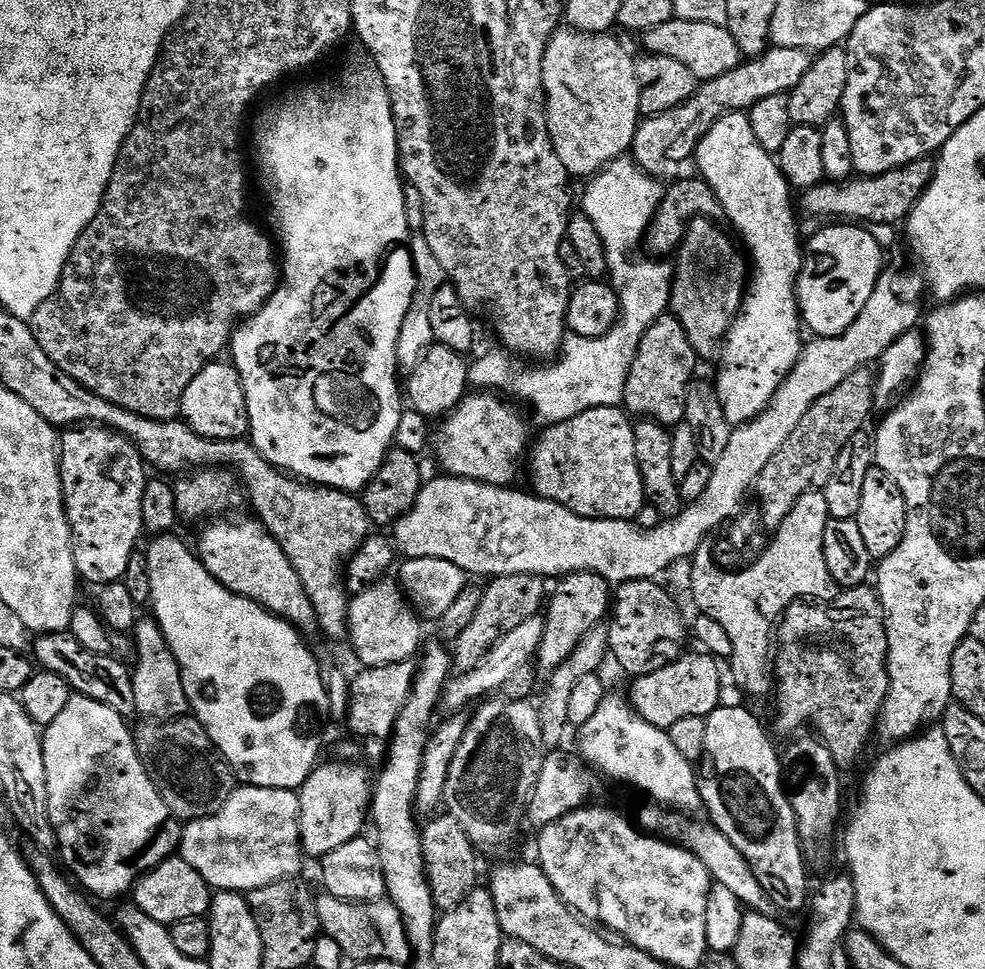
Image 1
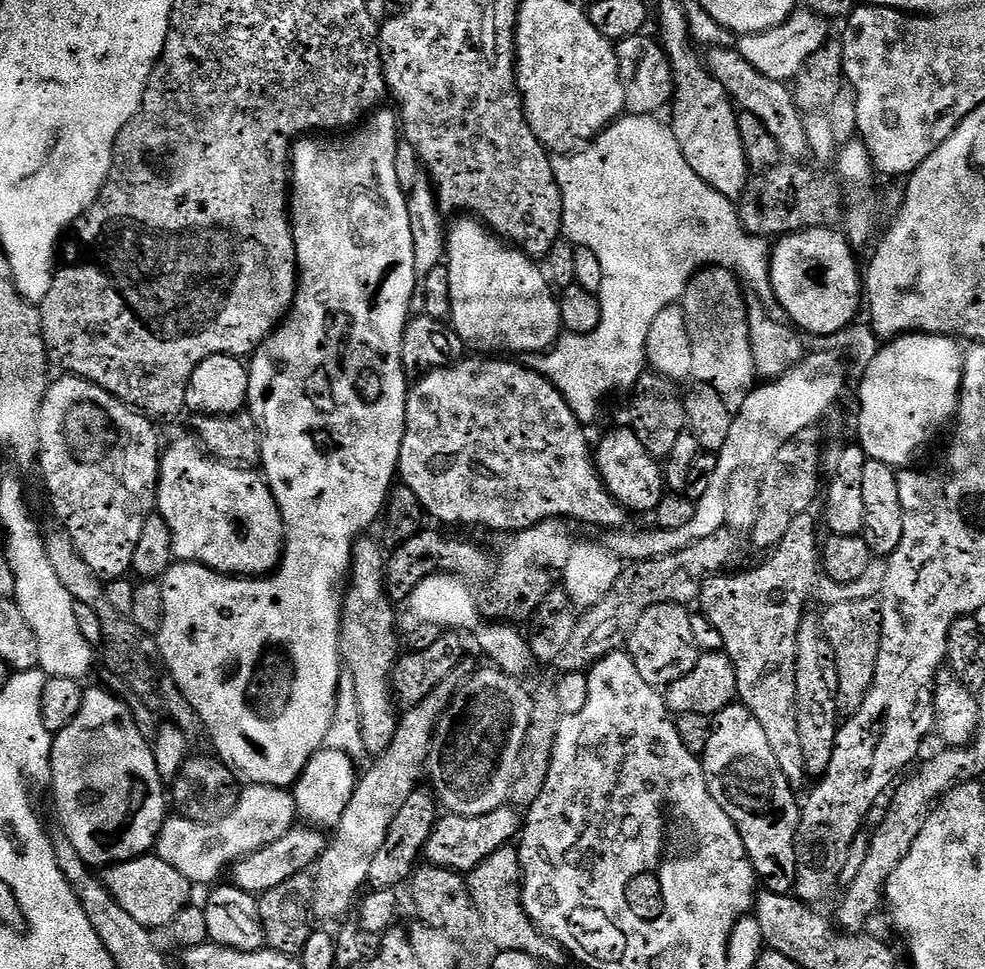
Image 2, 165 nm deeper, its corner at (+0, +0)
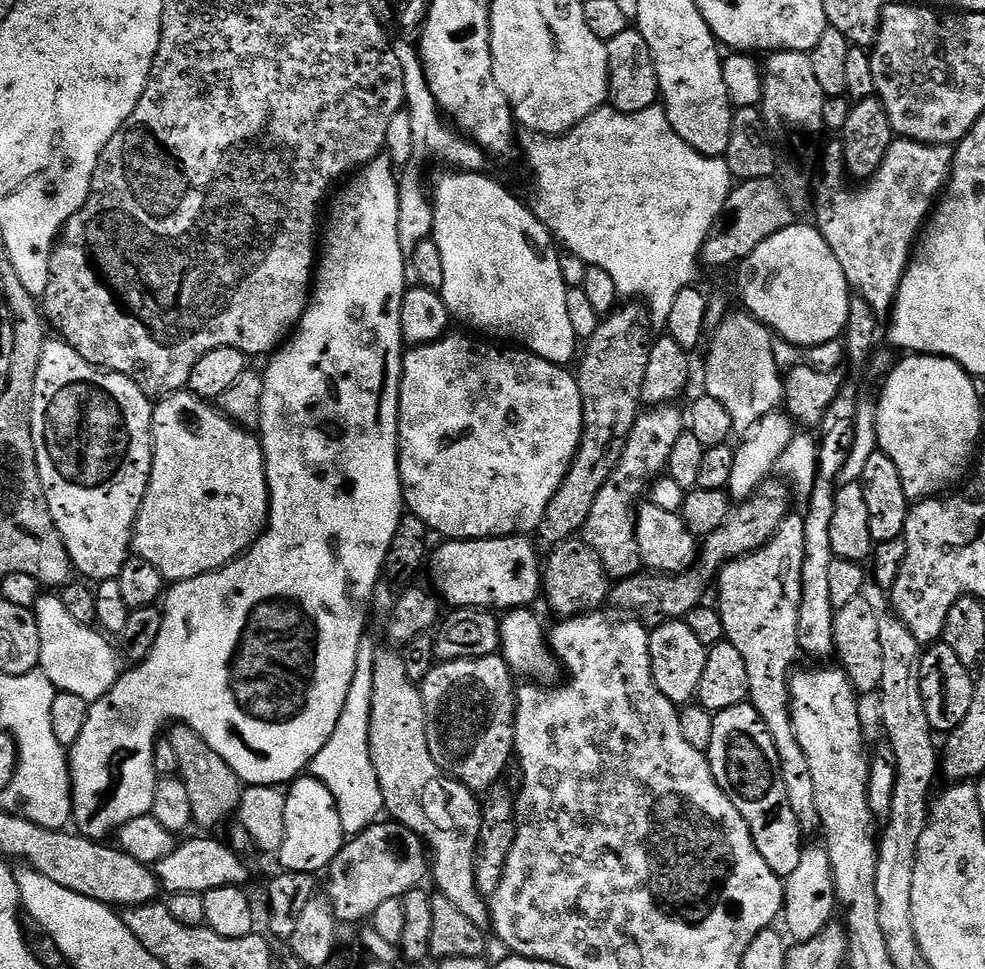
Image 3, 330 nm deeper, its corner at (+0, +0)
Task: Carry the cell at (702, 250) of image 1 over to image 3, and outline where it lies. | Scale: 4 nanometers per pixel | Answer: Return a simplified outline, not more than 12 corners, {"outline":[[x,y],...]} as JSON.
{"outline":[[729,311],[707,337],[703,391],[733,429],[784,403],[773,337]]}

